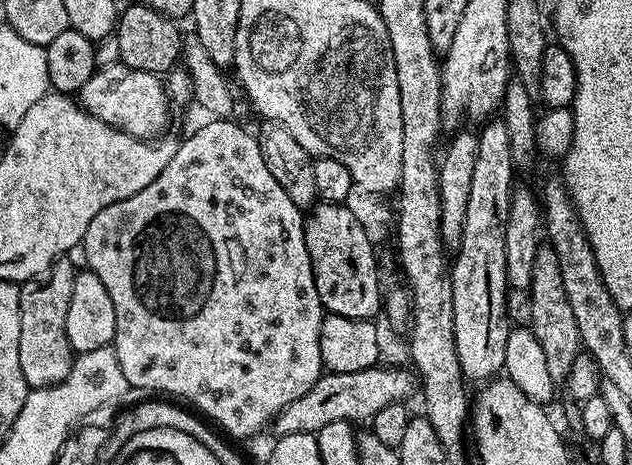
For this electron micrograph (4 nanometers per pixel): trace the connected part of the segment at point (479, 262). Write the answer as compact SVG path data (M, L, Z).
M489 119L480 126L477 133L479 155L475 162L475 172L471 178L471 196L467 199L467 224L463 229L461 246L455 251L451 261L451 303L455 307L455 351L459 355L459 367L466 382L488 382L496 378L505 367L505 352L511 322L505 314L505 293L507 283L507 254L503 248L507 240L507 215L511 211L511 195L515 188L513 181L513 156L511 143L507 139L504 120Z

